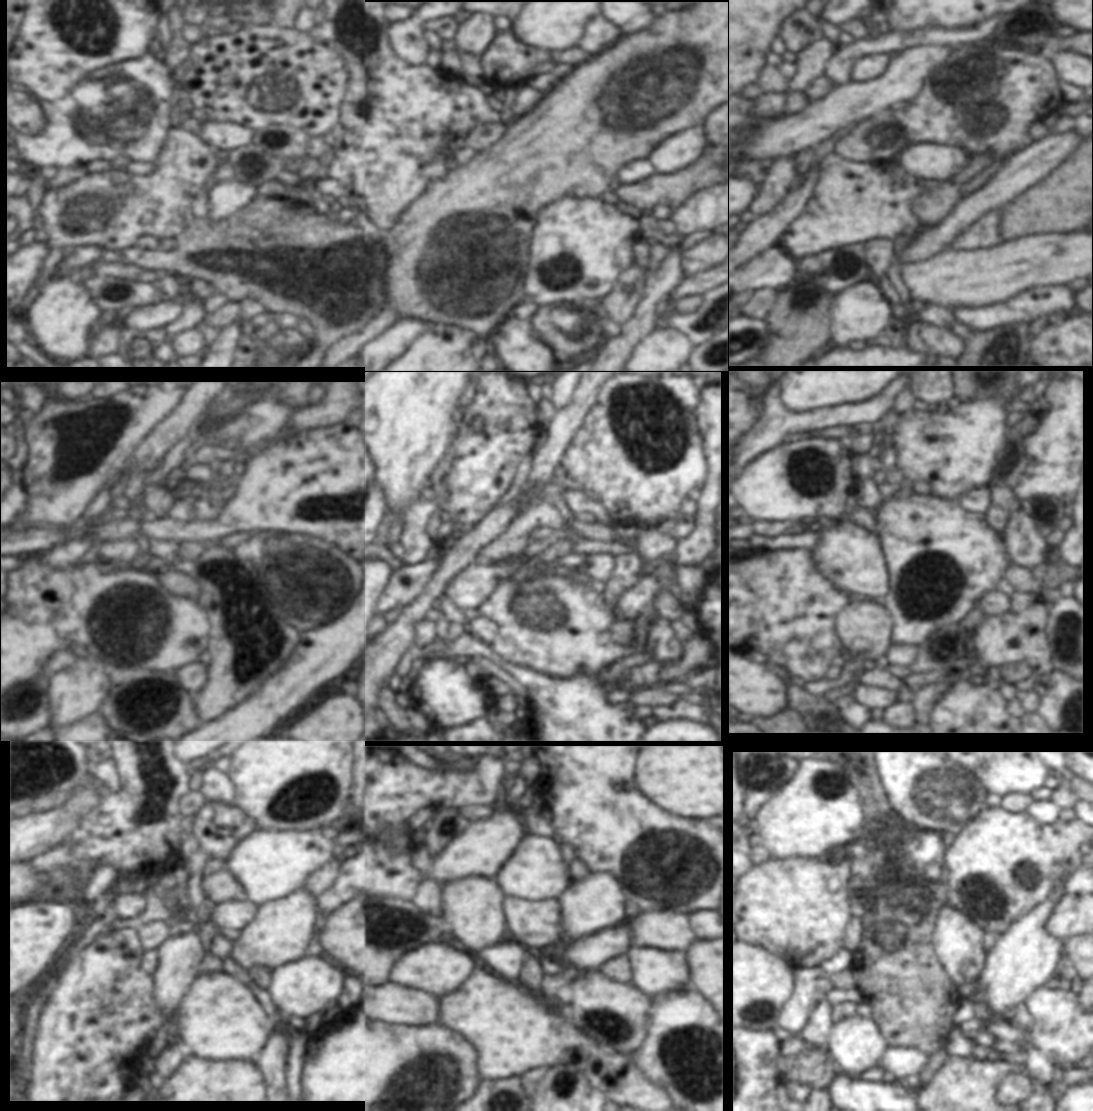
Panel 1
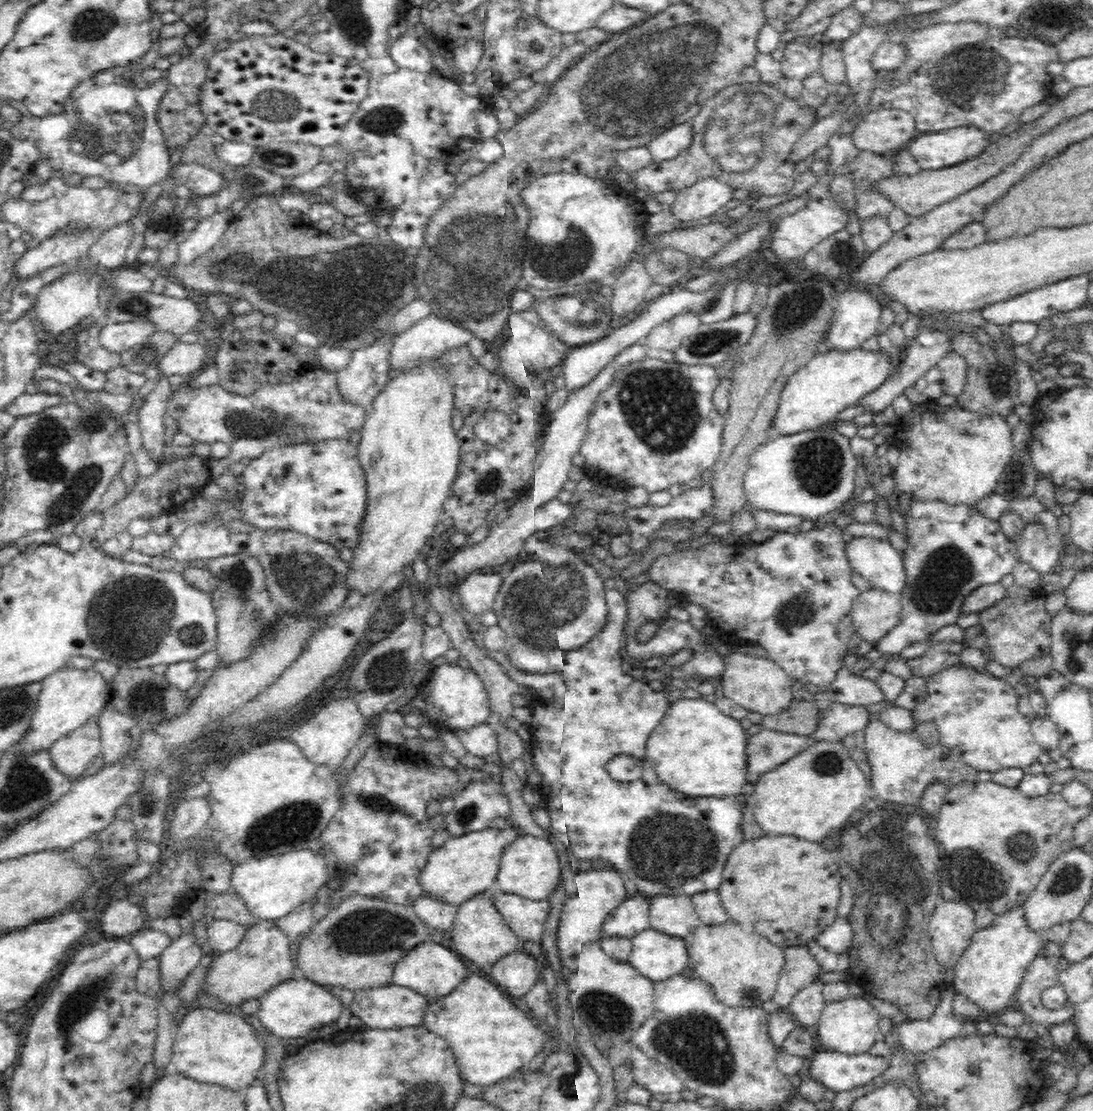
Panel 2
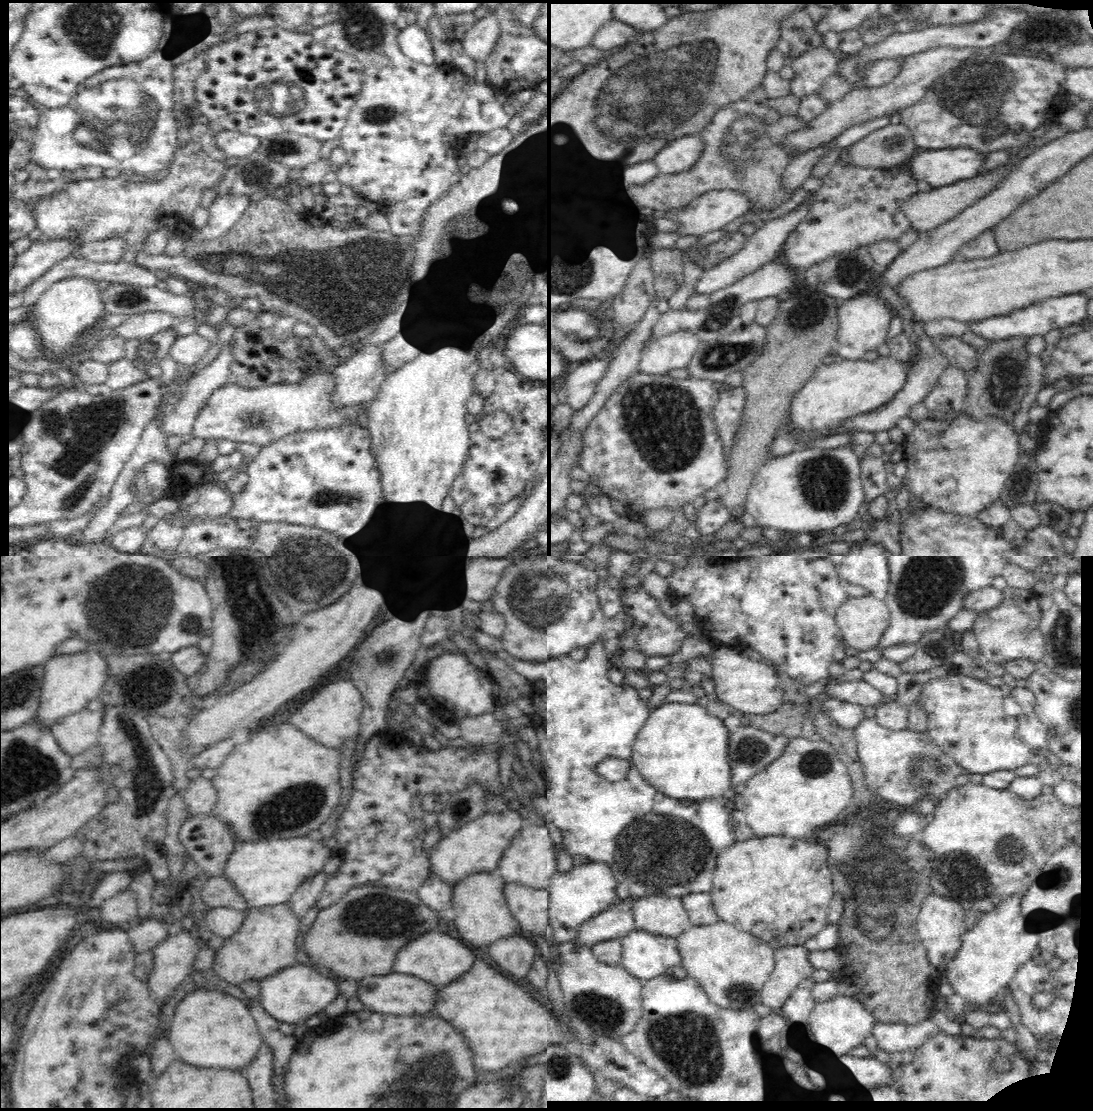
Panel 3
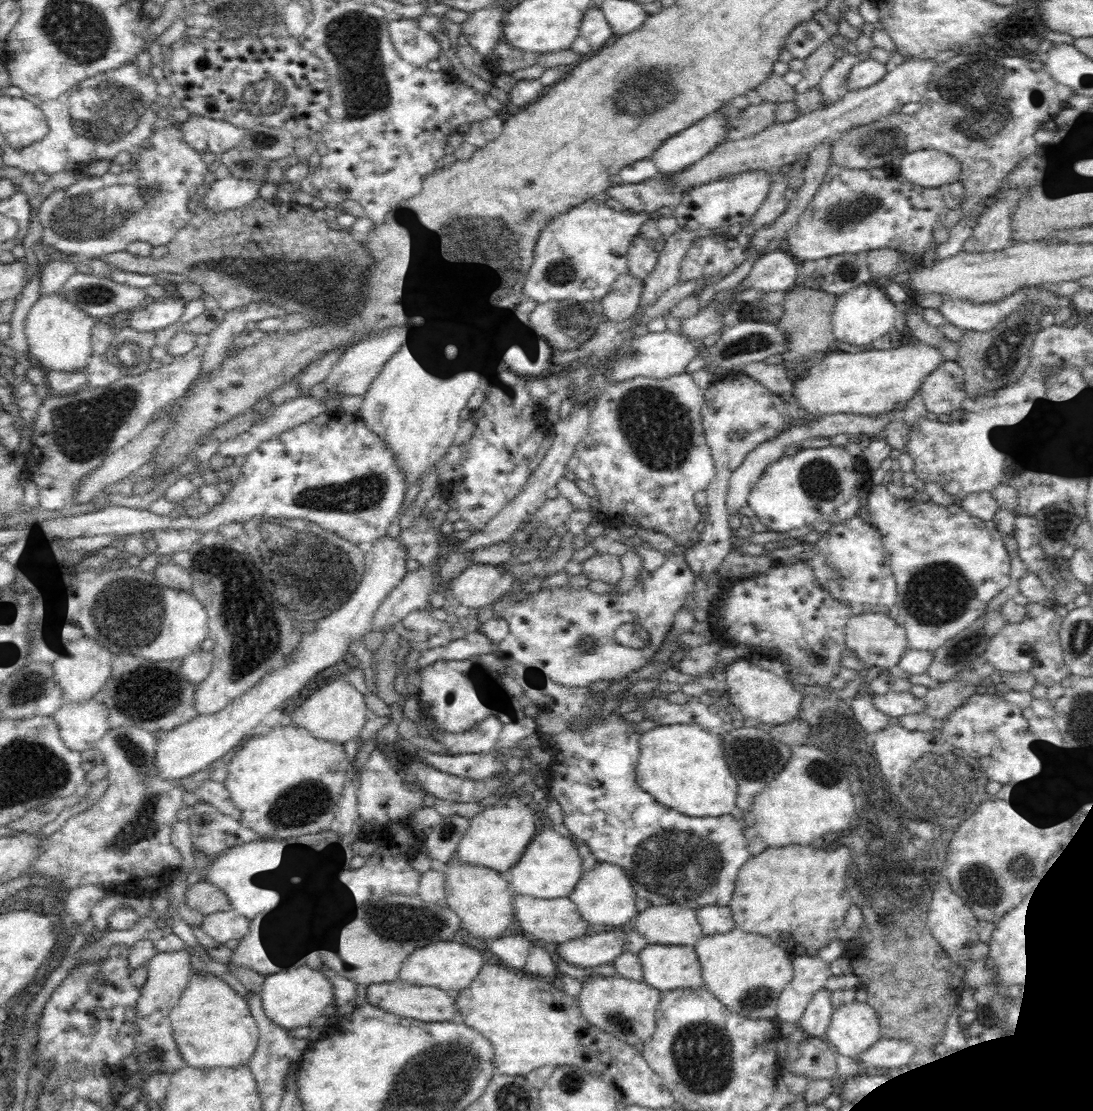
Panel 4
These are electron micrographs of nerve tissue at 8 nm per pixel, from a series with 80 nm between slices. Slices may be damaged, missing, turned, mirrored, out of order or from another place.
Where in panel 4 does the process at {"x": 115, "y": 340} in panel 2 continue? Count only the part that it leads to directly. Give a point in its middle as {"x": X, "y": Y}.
{"x": 154, "y": 315}

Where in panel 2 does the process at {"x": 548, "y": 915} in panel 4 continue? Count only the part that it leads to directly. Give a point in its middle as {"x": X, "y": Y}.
{"x": 526, "y": 917}

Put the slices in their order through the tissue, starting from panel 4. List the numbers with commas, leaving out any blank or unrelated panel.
4, 1, 3, 2

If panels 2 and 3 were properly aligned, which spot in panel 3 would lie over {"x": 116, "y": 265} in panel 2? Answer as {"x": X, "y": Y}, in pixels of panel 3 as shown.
{"x": 124, "y": 258}

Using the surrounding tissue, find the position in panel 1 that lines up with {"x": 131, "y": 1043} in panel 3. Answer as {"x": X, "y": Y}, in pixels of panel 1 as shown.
{"x": 141, "y": 1035}

